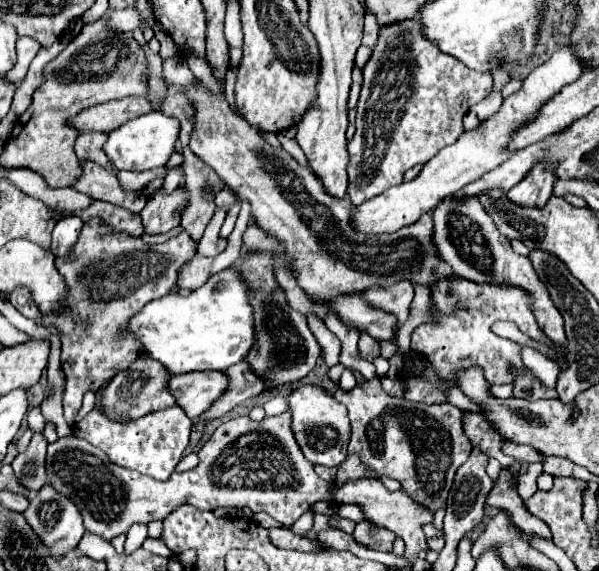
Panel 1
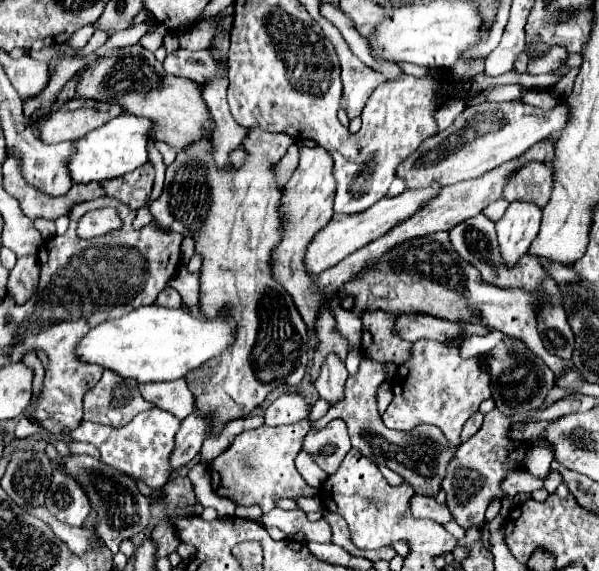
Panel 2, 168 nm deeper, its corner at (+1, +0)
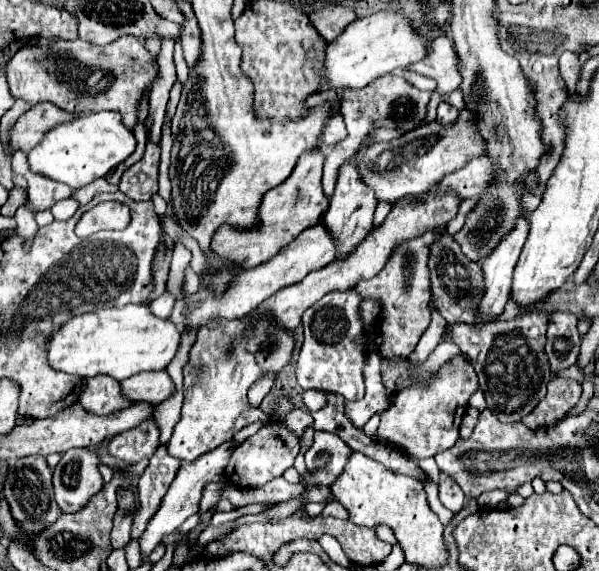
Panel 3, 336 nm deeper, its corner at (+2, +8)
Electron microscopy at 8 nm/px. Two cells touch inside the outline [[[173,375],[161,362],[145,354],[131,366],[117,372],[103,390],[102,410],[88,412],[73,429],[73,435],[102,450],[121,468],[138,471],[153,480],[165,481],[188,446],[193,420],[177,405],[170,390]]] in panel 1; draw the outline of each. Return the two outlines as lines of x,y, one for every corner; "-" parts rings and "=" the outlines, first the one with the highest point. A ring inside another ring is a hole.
145,354
140,355
131,366
117,372
103,390
102,407
110,418
123,421
145,416
155,410
163,410
177,405
175,394
170,390
173,375
161,362
=
180,405
123,421
110,418
103,410
93,409
72,429
73,435
87,440
96,449
105,452
112,463
121,468
138,471
153,480
165,481
181,462
189,443
193,422

